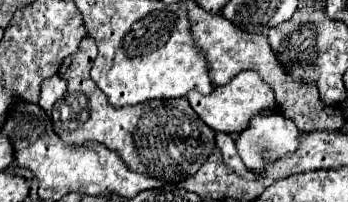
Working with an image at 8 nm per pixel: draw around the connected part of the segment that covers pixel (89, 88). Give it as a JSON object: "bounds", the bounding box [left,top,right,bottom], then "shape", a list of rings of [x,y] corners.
{"bounds":[52,36,216,182],"shape":[[[86,36],[82,38],[78,50],[62,62],[58,74],[68,82],[68,90],[52,108],[52,124],[56,134],[66,144],[84,144],[90,140],[100,142],[114,150],[130,170],[162,182],[182,182],[194,176],[194,172],[198,172],[198,168],[216,148],[214,130],[198,118],[186,98],[148,100],[136,106],[112,108],[104,92],[90,78],[94,58],[96,44]]]}

